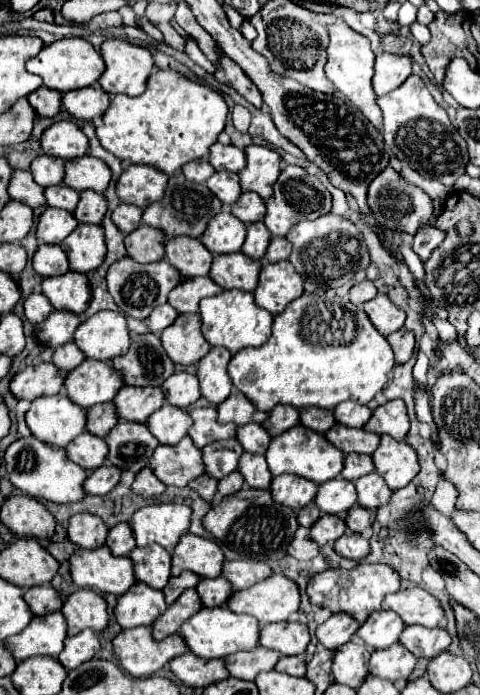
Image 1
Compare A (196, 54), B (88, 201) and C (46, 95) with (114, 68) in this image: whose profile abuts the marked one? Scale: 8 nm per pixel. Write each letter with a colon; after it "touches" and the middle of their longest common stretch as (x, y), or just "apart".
A: apart
B: apart
C: apart

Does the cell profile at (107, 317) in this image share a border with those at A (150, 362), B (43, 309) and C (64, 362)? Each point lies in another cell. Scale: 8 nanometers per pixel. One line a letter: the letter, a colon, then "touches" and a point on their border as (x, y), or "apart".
A: touches (127, 350)
B: apart
C: touches (79, 348)

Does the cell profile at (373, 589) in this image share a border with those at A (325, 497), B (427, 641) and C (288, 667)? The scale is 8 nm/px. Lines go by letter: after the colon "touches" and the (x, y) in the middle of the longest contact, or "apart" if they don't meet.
A: apart
B: apart
C: apart

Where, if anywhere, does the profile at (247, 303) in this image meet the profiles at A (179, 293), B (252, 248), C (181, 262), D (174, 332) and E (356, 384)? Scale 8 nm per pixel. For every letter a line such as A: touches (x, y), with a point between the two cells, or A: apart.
A: touches (208, 296)
B: apart
C: apart
D: touches (202, 331)
E: touches (260, 345)

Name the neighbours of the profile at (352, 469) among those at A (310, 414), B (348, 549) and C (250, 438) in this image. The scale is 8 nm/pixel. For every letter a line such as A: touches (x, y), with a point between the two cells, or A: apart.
A: apart
B: apart
C: apart

